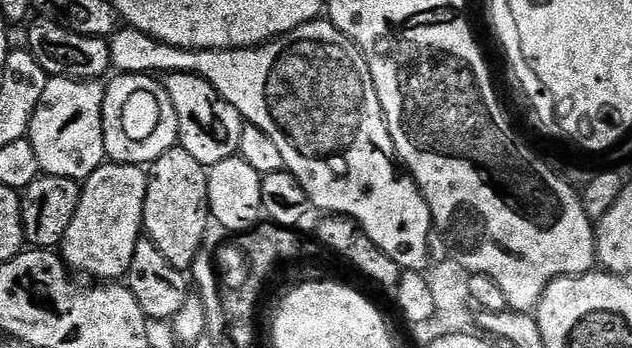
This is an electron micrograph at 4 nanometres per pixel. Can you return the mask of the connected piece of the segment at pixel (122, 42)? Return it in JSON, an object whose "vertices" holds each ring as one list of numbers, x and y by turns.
{"vertices":[[314,20,283,38,248,50,176,50,132,28,118,29,108,43,112,69,122,74,195,74,205,78,224,102,241,113,248,125,259,128,259,132,267,132,283,156,285,170,299,180,303,192,307,192,318,212,344,216,356,222,383,253,401,266,402,271,428,271,435,223,427,208,427,200,393,153,391,132,367,60,361,55,361,49,343,36,343,32,336,30,332,22]]}

